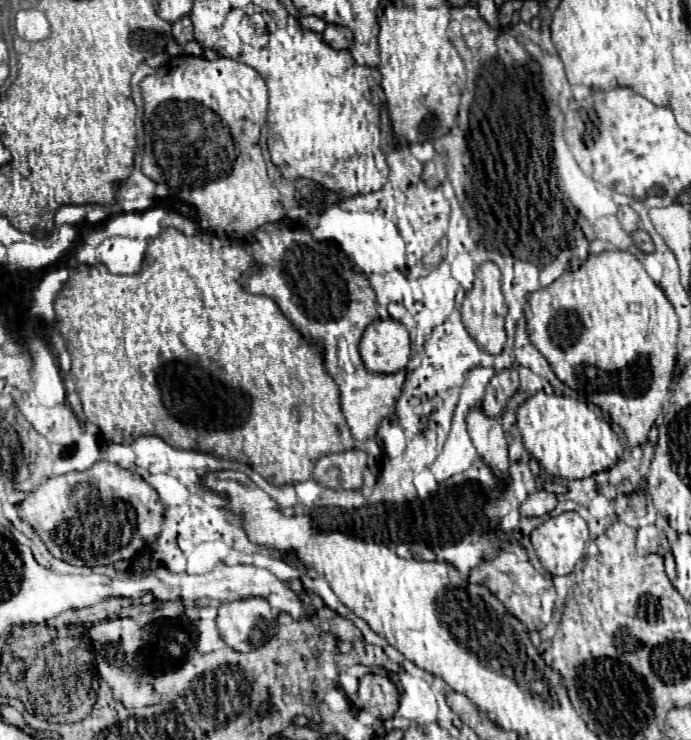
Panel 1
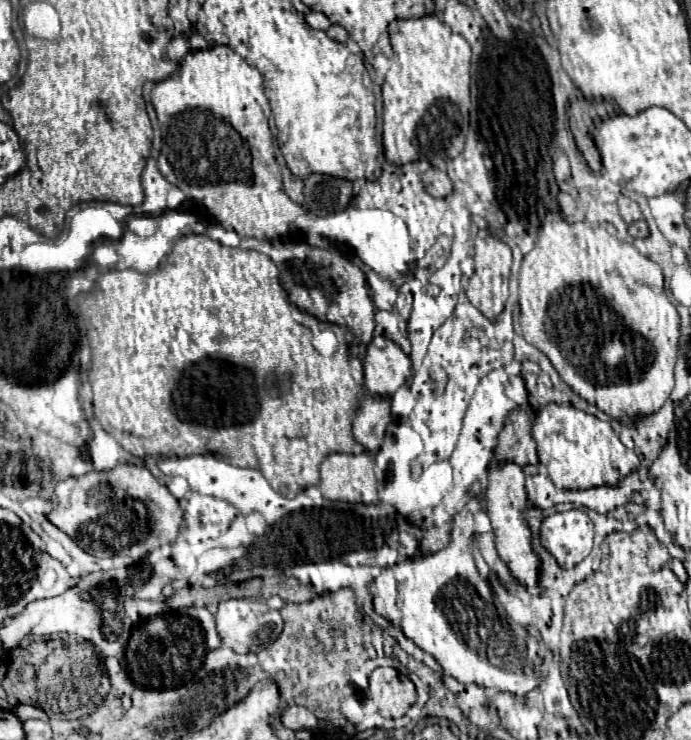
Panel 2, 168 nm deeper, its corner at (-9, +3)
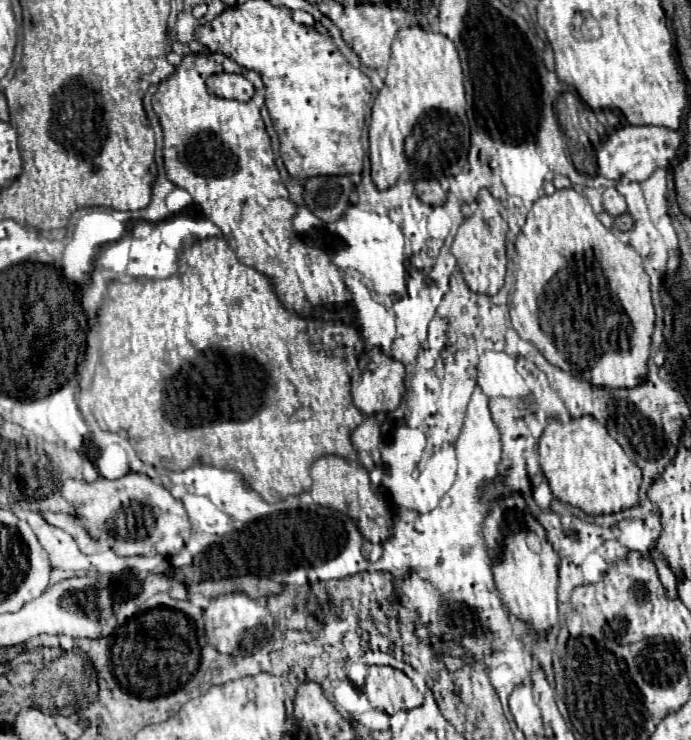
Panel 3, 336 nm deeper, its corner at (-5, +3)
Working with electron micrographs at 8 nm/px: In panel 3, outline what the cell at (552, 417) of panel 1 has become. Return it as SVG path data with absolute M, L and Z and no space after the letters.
M591 415L561 423L549 421L539 439L539 465L545 473L553 495L575 505L587 515L619 513L639 505L639 487L643 483L641 469L625 455L621 445Z

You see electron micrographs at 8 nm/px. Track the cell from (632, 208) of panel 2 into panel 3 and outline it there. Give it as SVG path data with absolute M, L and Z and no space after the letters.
M609 187L609 189L603 191L603 207L605 207L605 211L607 211L609 215L613 215L613 217L623 215L623 213L627 211L627 203L625 203L625 199L617 193L615 187Z

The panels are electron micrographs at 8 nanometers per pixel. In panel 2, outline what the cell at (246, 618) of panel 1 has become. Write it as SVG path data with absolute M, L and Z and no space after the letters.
M229 599L219 603L219 611L215 615L217 631L225 645L229 645L237 653L261 651L271 645L283 631L283 619L279 611L273 611L265 601L257 599Z

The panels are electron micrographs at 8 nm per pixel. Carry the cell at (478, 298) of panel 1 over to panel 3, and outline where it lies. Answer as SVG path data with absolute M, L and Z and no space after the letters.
M481 189L477 195L477 207L473 215L461 223L455 235L455 241L451 245L451 253L457 259L457 265L465 277L465 283L475 293L495 295L503 285L505 267L507 267L507 255L505 255L507 223L499 213L499 205L501 203L487 189Z

